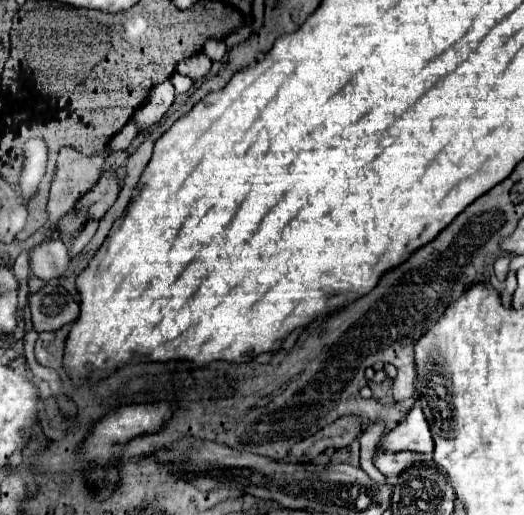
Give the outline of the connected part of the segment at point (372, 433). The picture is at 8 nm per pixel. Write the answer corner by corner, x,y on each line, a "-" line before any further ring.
377,419
377,421
373,421
373,423
363,431
363,435
359,437
359,441
361,441
361,467
365,469
365,473
367,473
371,479
375,479
375,481
379,481
379,483
383,483
385,477
373,467
373,455
375,455
375,449
377,449
377,441
379,441
381,435
385,433
385,425
387,425
385,419

